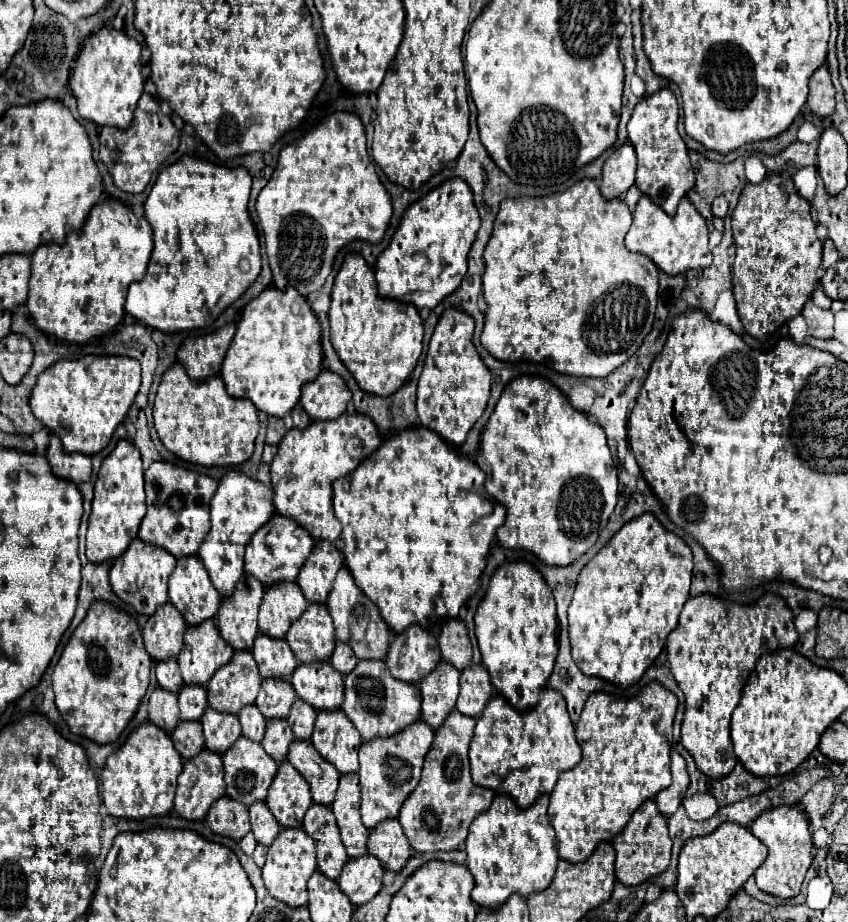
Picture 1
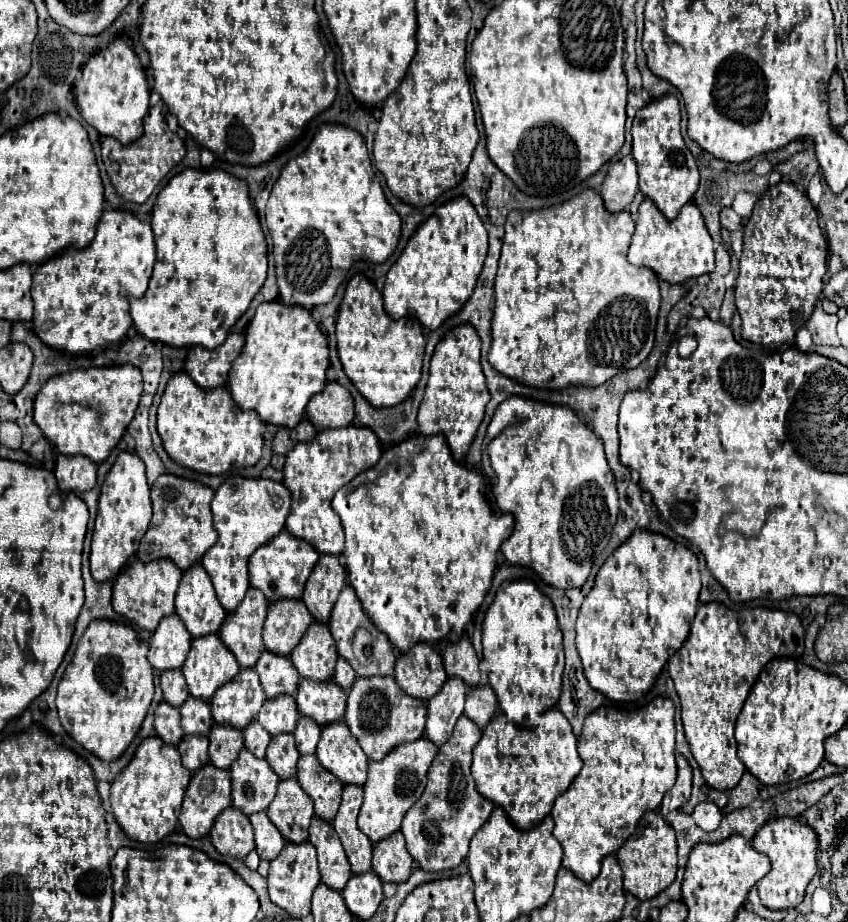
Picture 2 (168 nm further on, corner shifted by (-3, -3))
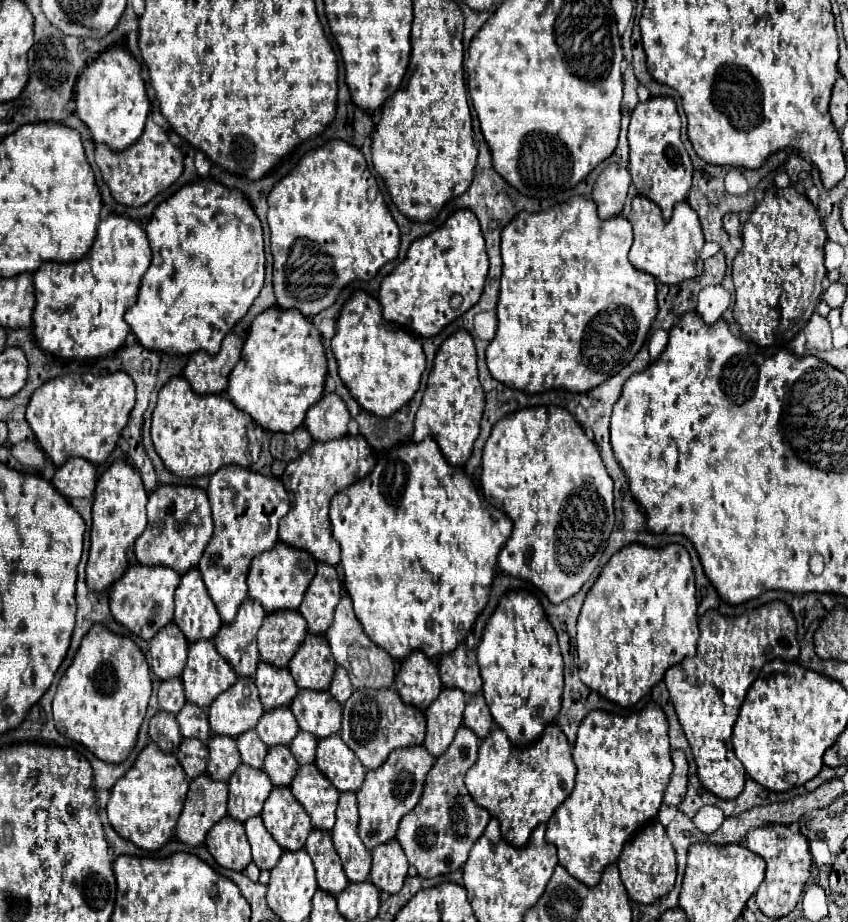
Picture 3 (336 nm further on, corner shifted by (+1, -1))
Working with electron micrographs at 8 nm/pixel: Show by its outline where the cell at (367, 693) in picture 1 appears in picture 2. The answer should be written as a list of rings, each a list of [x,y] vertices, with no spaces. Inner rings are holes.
[[[390,676],[358,678],[348,694],[344,722],[366,756],[370,760],[382,760],[398,744],[414,742],[424,736],[426,702],[406,696],[406,692],[400,690],[396,680]]]

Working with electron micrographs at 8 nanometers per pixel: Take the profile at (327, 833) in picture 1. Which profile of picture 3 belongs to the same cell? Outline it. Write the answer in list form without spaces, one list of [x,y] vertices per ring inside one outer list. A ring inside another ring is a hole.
[[[314,828],[306,840],[306,852],[314,862],[318,886],[324,892],[338,896],[344,890],[344,886],[348,886],[348,878],[342,870],[340,856],[334,850],[332,834],[328,830]]]

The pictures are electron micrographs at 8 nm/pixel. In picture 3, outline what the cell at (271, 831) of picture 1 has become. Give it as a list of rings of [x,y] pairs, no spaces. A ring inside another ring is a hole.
[[[252,816],[244,822],[246,826],[246,834],[248,834],[248,842],[252,846],[252,856],[254,862],[260,870],[272,870],[278,862],[278,858],[282,856],[282,848],[280,844],[272,838],[272,834],[266,830],[264,822],[260,816]]]

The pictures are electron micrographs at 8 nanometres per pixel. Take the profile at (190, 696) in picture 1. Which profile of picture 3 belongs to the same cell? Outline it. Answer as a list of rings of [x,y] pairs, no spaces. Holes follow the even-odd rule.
[[[186,702],[186,706],[176,714],[176,722],[184,738],[198,738],[204,742],[210,738],[210,724],[208,724],[206,708]]]

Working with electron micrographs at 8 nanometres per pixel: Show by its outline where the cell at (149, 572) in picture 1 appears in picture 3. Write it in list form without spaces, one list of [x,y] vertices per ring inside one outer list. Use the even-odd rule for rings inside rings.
[[[130,566],[120,580],[116,580],[110,590],[110,612],[116,622],[132,630],[136,636],[150,640],[162,626],[172,622],[174,614],[174,590],[180,582],[180,574],[176,574],[168,566]]]

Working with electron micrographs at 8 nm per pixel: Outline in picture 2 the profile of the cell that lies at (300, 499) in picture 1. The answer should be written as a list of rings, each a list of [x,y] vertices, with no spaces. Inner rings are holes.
[[[364,426],[322,430],[312,442],[296,444],[296,448],[286,454],[284,464],[284,486],[292,494],[292,512],[286,520],[286,530],[292,536],[312,544],[320,554],[342,554],[344,532],[340,518],[332,512],[332,496],[354,476],[372,468],[376,460],[380,460],[380,454],[376,434]]]

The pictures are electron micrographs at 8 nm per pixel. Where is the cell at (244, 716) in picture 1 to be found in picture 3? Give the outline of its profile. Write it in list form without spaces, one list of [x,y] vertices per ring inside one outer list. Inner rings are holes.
[[[248,730],[248,732],[240,734],[240,738],[236,738],[236,742],[238,742],[242,762],[250,764],[254,768],[262,768],[262,762],[264,762],[264,756],[268,752],[268,746],[264,746],[264,742],[260,742],[258,734],[254,730]]]

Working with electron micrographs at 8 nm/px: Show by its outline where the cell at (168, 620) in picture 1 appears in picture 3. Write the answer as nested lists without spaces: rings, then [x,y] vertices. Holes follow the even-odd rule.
[[[170,622],[164,626],[156,638],[150,640],[150,668],[158,680],[168,680],[180,676],[184,670],[188,652],[188,640],[180,628]]]

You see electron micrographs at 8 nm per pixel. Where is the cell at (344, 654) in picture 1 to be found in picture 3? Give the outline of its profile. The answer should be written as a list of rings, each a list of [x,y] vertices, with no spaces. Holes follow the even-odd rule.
[[[336,668],[336,672],[334,672],[334,680],[332,680],[332,684],[330,684],[330,694],[340,702],[340,704],[344,704],[348,698],[350,698],[350,694],[352,694],[352,682],[350,682],[350,678],[348,678],[348,672],[346,672],[346,668]]]

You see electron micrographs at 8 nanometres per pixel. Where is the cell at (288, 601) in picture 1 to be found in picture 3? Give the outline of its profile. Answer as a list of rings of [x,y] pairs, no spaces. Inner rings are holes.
[[[276,610],[266,614],[258,632],[260,658],[268,664],[286,668],[306,632],[306,620],[298,610]]]

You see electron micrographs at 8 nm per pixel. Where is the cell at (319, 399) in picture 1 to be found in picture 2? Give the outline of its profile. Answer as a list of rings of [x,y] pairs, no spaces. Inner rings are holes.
[[[328,382],[326,388],[308,402],[306,418],[312,420],[312,426],[318,432],[326,428],[350,426],[354,420],[354,400],[344,386]]]

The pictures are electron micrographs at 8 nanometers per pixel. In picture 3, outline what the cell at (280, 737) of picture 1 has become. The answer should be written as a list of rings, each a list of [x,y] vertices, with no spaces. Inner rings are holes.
[[[270,746],[266,760],[264,760],[264,772],[270,776],[274,786],[288,786],[298,770],[298,762],[292,756],[288,746]]]

